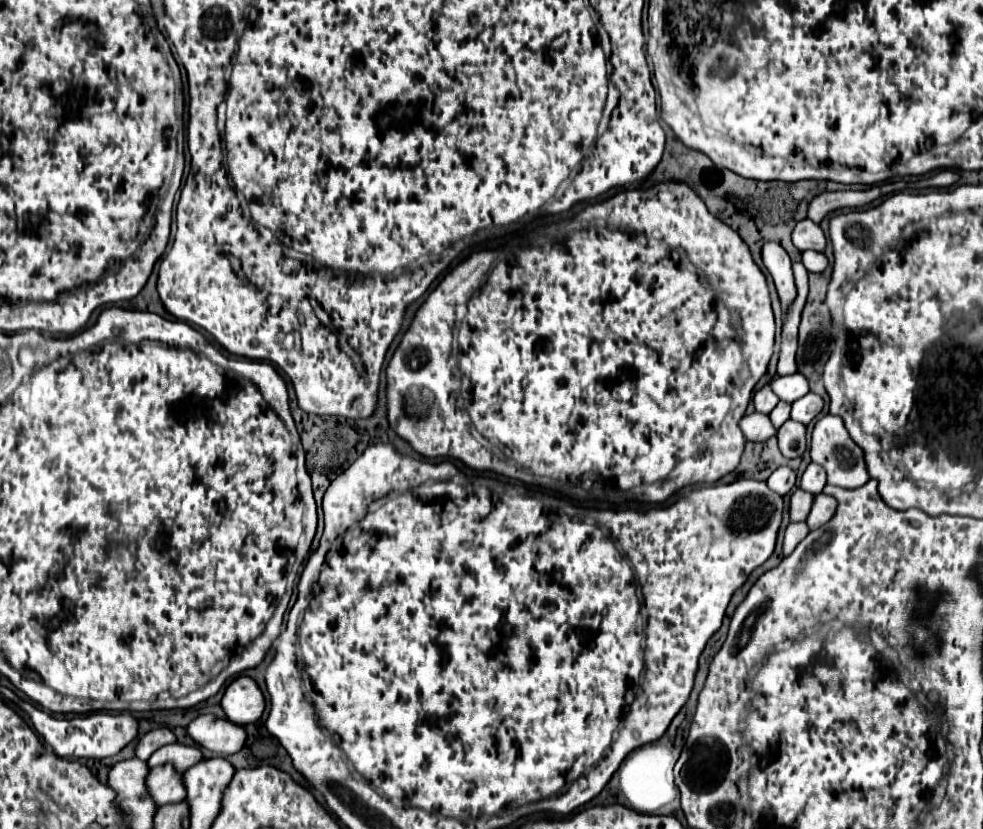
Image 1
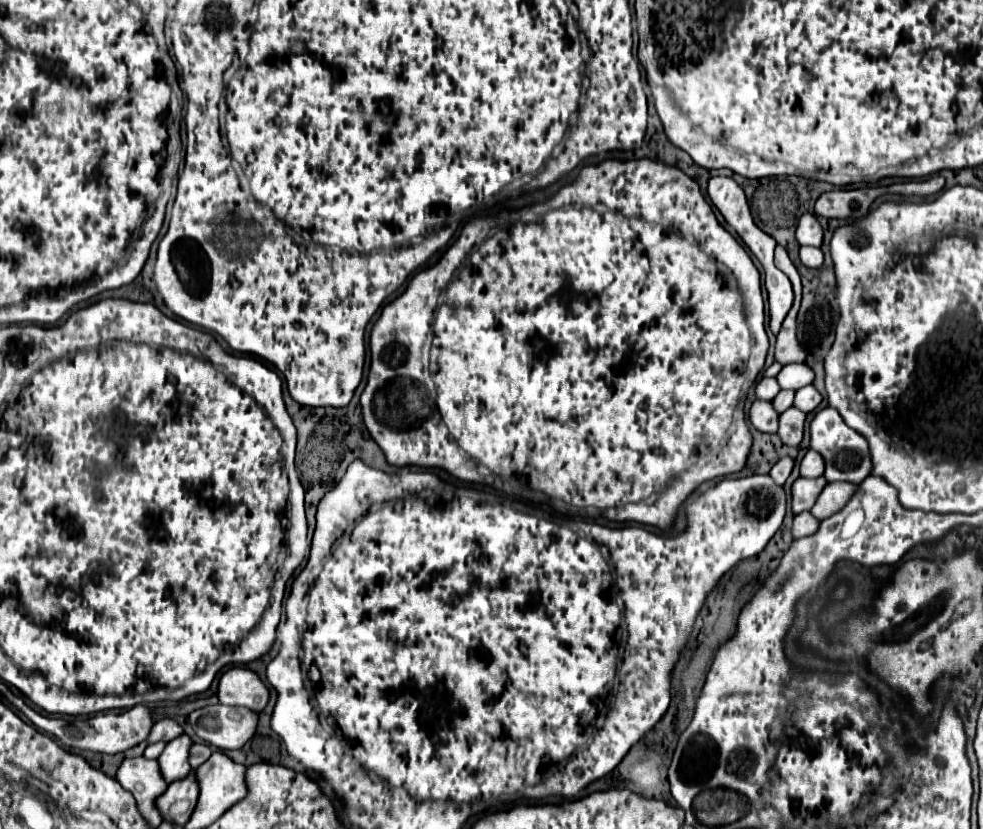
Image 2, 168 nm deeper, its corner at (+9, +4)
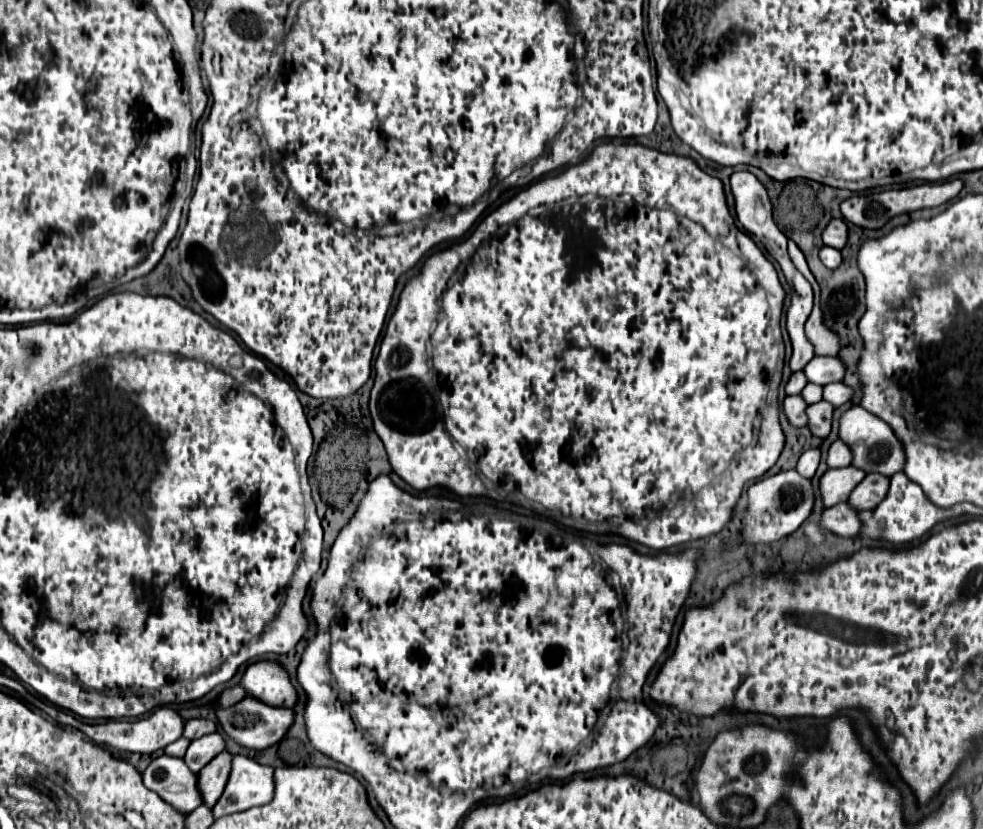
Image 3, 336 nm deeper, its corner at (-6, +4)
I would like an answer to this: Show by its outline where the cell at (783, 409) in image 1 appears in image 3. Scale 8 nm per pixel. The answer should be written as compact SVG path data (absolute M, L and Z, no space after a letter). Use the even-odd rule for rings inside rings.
M808 383L808 385L802 389L800 395L804 397L804 401L806 401L808 405L810 405L810 403L818 403L818 401L822 399L822 387Z

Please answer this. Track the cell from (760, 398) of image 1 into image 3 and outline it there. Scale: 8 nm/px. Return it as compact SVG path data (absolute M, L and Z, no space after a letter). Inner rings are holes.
M798 371L798 373L792 373L792 377L790 377L790 381L786 383L786 395L800 395L800 391L806 387L806 377L804 377L804 373L802 371Z

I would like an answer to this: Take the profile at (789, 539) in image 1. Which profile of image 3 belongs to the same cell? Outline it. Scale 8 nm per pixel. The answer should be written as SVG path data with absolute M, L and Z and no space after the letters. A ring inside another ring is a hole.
M838 503L834 507L824 509L822 519L820 519L820 527L840 535L840 537L854 537L860 529L860 521L858 521L858 513L846 505L846 503Z

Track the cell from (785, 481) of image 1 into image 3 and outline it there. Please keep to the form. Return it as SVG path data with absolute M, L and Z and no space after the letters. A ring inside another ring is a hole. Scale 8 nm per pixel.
M808 449L800 455L798 459L798 465L796 465L796 471L802 475L802 477L812 477L818 469L818 463L820 463L820 449Z

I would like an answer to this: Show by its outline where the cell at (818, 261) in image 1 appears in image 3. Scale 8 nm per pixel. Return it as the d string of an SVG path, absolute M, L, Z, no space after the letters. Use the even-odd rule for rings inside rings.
M822 247L822 249L820 249L820 261L822 261L828 269L836 269L836 267L840 265L840 261L842 261L842 255L840 255L840 251L834 249L834 247Z

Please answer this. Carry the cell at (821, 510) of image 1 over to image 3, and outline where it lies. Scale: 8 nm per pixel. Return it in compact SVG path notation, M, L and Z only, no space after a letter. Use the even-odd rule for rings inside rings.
M878 473L866 475L864 481L860 485L856 485L856 489L850 493L848 497L848 505L856 511L864 511L864 509L874 509L886 495L888 491L888 477L882 477Z

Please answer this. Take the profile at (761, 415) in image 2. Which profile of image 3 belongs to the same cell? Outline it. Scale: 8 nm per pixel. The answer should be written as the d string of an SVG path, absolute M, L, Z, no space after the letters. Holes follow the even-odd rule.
M794 395L794 397L786 397L784 401L782 401L782 409L784 409L784 415L788 417L788 421L790 421L790 425L794 425L794 427L804 427L806 425L806 413L804 413L804 409L806 409L808 405L804 403L804 399L800 397L800 395Z

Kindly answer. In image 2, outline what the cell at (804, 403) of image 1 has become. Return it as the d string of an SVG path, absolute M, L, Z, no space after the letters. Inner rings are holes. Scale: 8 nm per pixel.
M809 385L809 387L801 387L797 393L795 393L795 407L797 409L801 409L801 411L805 411L805 413L811 413L819 403L821 403L821 395L819 395L819 391L813 387L813 385Z

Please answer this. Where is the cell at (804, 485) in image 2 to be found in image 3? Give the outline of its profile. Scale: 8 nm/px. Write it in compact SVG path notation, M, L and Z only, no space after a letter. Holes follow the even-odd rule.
M848 465L842 469L828 469L820 477L820 493L824 507L832 507L848 499L848 493L866 477L864 471Z

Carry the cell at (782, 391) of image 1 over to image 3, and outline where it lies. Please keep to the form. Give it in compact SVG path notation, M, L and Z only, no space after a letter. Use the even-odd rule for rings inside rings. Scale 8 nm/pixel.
M814 357L806 367L804 375L808 383L828 385L834 381L842 381L844 377L844 363L838 357Z

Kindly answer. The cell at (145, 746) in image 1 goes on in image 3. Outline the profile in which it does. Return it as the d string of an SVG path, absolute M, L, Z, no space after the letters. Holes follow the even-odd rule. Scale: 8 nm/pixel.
M190 719L184 725L182 737L186 737L186 739L198 739L198 737L214 733L214 731L216 731L216 723L214 721L208 721L208 719Z

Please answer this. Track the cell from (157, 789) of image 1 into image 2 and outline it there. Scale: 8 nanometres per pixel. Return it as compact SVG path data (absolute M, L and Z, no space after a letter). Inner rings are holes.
M179 735L177 739L167 743L165 751L159 757L161 773L163 773L167 783L173 783L179 777L185 777L191 773L191 765L189 765L191 745L193 745L193 741L189 735Z

